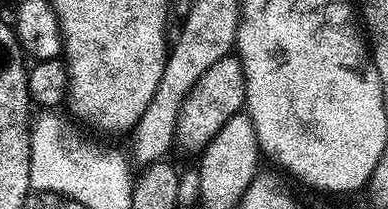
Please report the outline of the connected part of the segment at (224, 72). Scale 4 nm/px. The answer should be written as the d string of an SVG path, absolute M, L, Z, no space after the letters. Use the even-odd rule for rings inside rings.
M234 54L221 57L212 65L206 73L201 73L197 85L189 89L189 97L181 105L181 113L177 117L177 129L175 130L175 142L187 151L199 153L206 148L207 143L229 121L229 117L240 114L244 110L245 81L243 80L243 66L239 64Z

